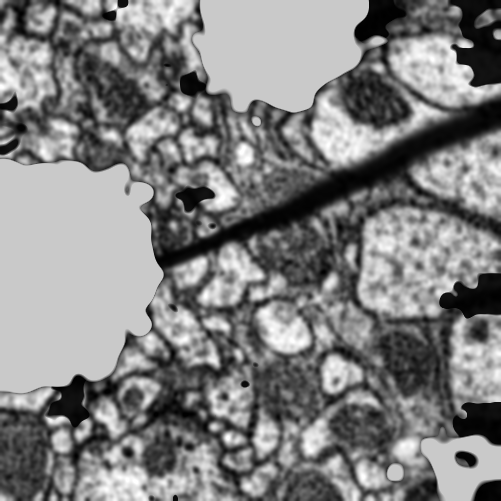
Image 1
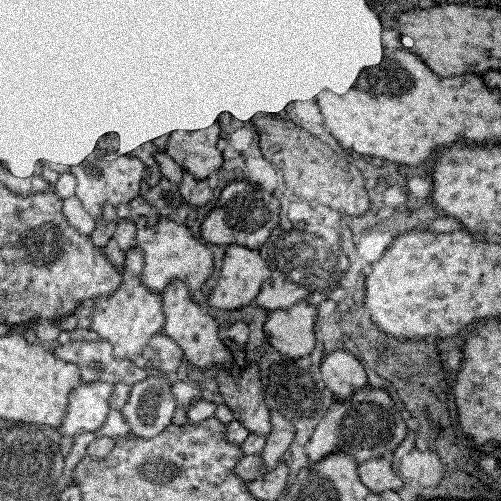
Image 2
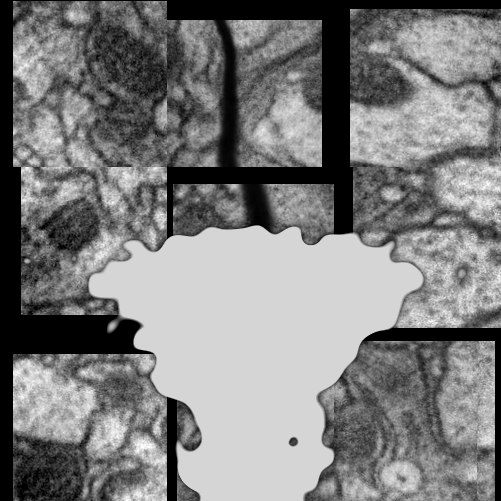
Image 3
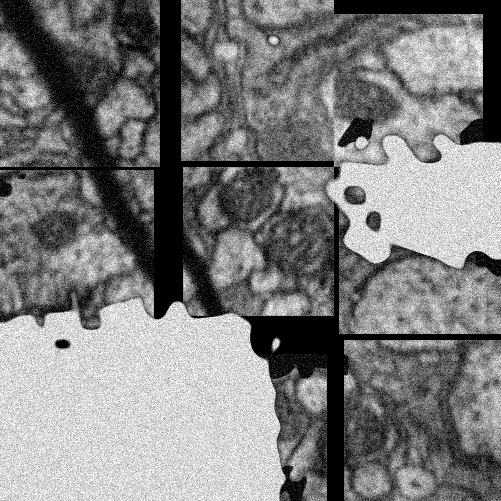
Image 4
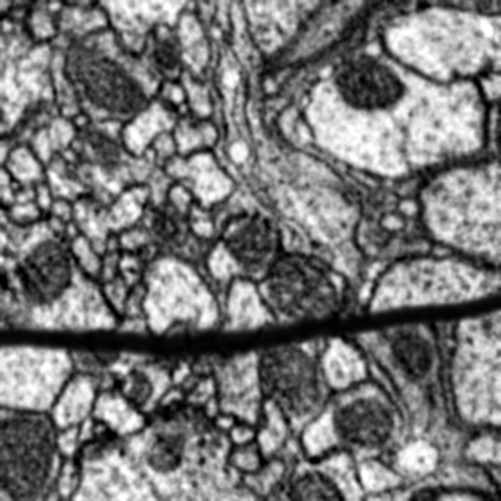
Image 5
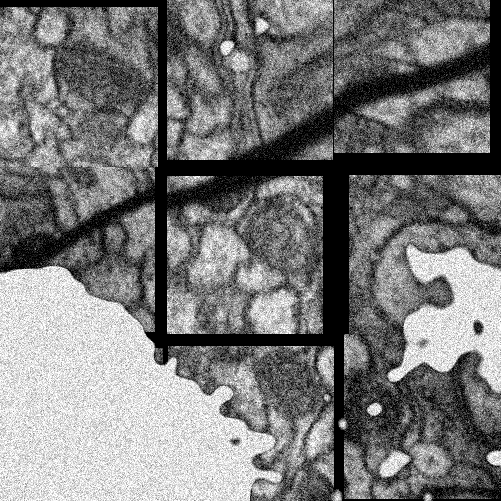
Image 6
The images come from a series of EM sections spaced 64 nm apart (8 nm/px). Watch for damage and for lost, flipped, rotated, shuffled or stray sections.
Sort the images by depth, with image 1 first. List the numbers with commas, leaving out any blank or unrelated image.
1, 5, 3, 2, 6, 4

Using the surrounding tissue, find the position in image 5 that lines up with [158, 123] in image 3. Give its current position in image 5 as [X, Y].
[131, 141]

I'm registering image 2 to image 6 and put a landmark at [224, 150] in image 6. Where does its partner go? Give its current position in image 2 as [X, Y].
[215, 132]

